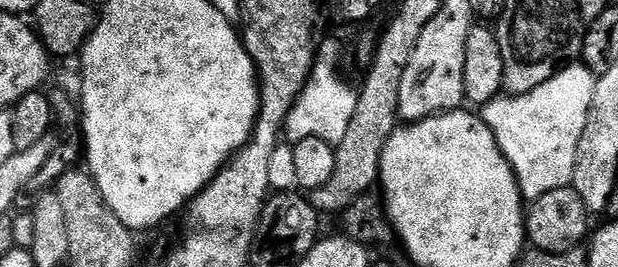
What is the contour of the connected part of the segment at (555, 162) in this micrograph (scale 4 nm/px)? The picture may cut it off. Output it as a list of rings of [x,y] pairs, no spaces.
[[[574,62],[528,94],[500,94],[481,105],[482,121],[492,130],[498,149],[510,163],[518,188],[527,201],[533,202],[548,194],[548,190],[573,185],[580,138],[586,129],[597,89],[594,73],[589,72],[585,64]]]

